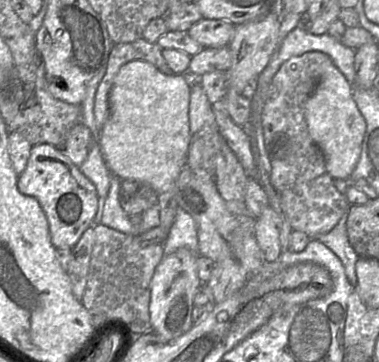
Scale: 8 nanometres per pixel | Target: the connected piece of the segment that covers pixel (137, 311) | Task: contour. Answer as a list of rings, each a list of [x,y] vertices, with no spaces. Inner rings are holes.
[[[98,225],[95,230],[95,243],[91,255],[88,281],[82,304],[93,319],[94,326],[104,323],[110,319],[121,319],[129,326],[133,334],[144,334],[151,331],[150,300],[151,280],[154,271],[161,260],[165,257],[164,245],[161,244],[161,237],[166,240],[170,228],[160,230],[150,229],[140,235],[125,234],[105,225]]]

